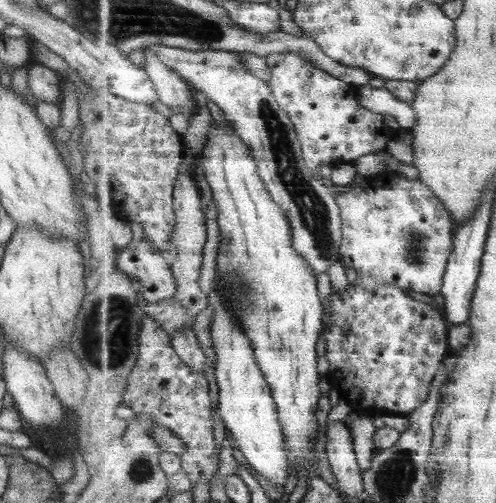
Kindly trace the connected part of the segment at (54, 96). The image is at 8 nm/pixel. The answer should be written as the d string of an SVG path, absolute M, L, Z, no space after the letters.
M34 64L27 69L28 86L32 96L37 101L49 102L50 104L59 104L61 102L61 80L60 74L55 70L46 68L39 64Z

